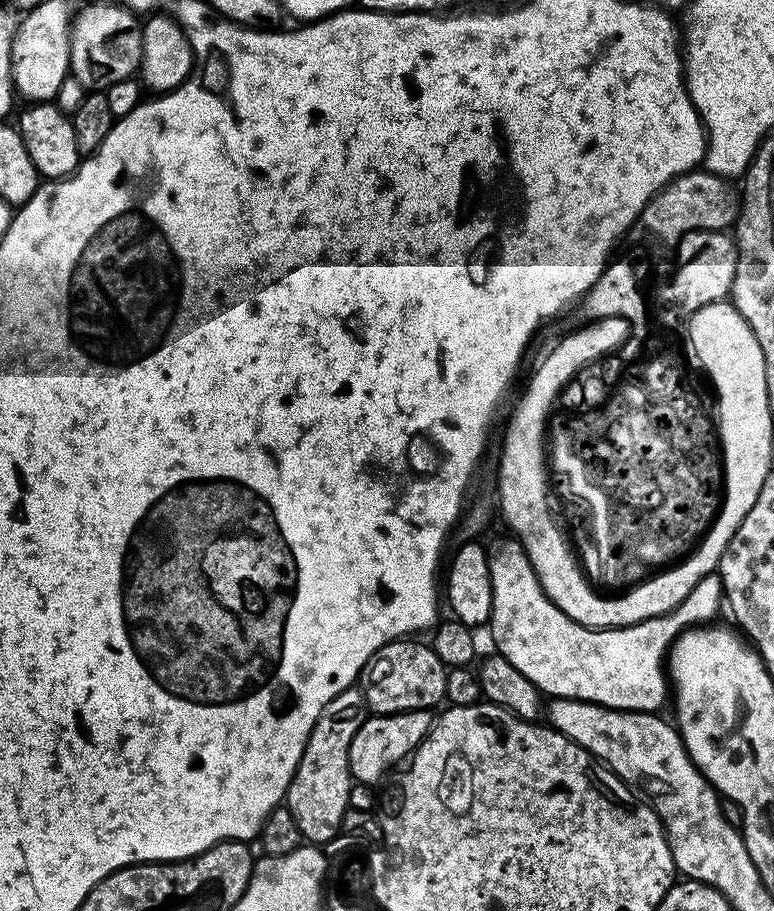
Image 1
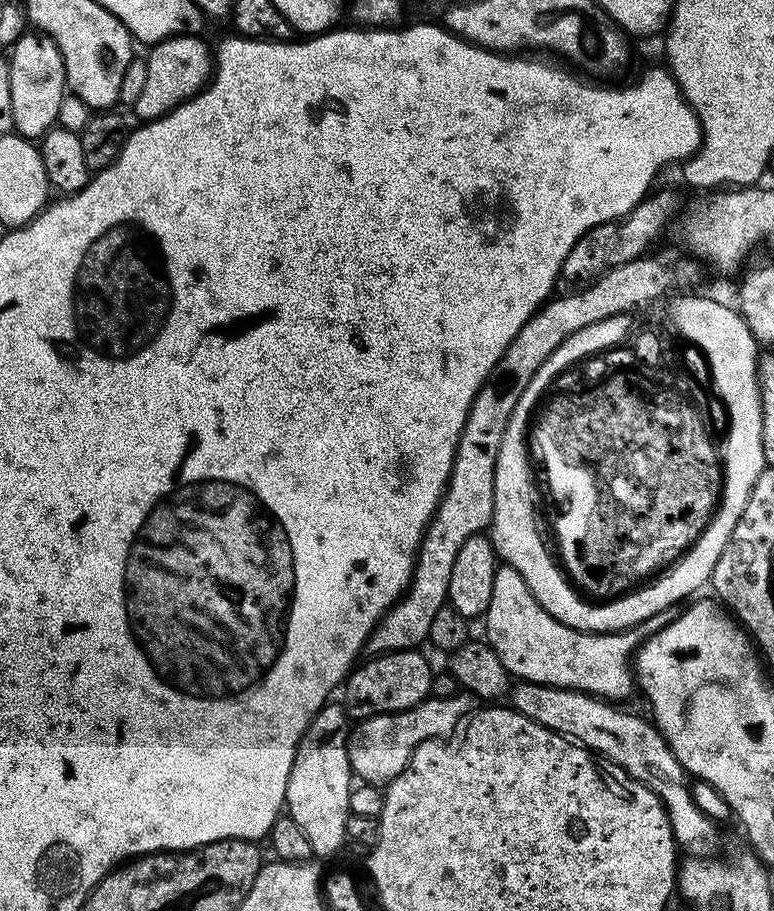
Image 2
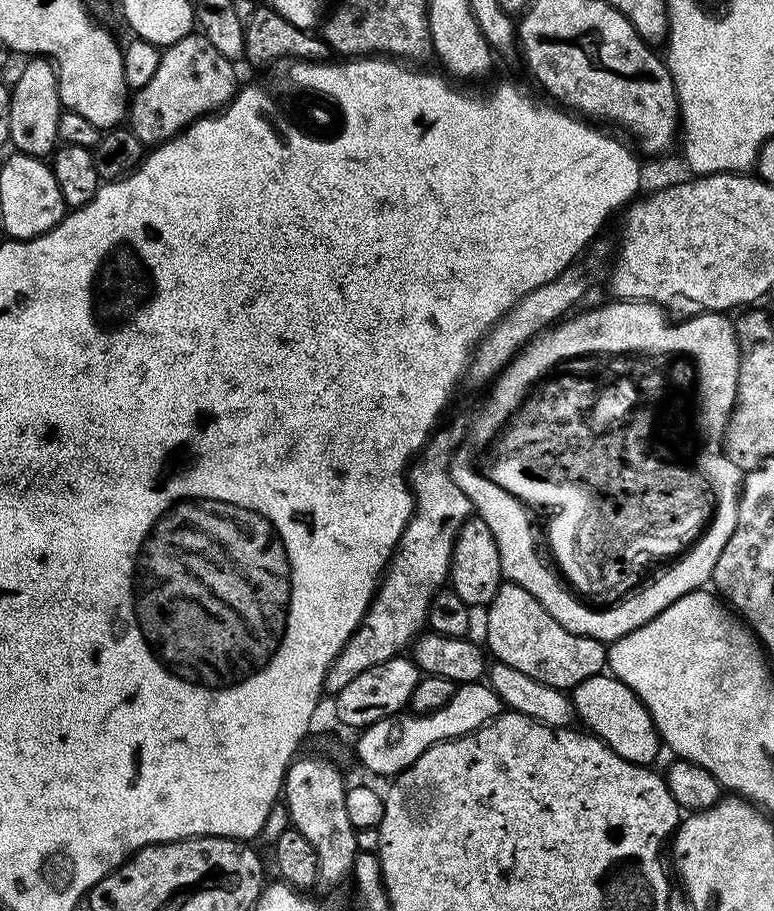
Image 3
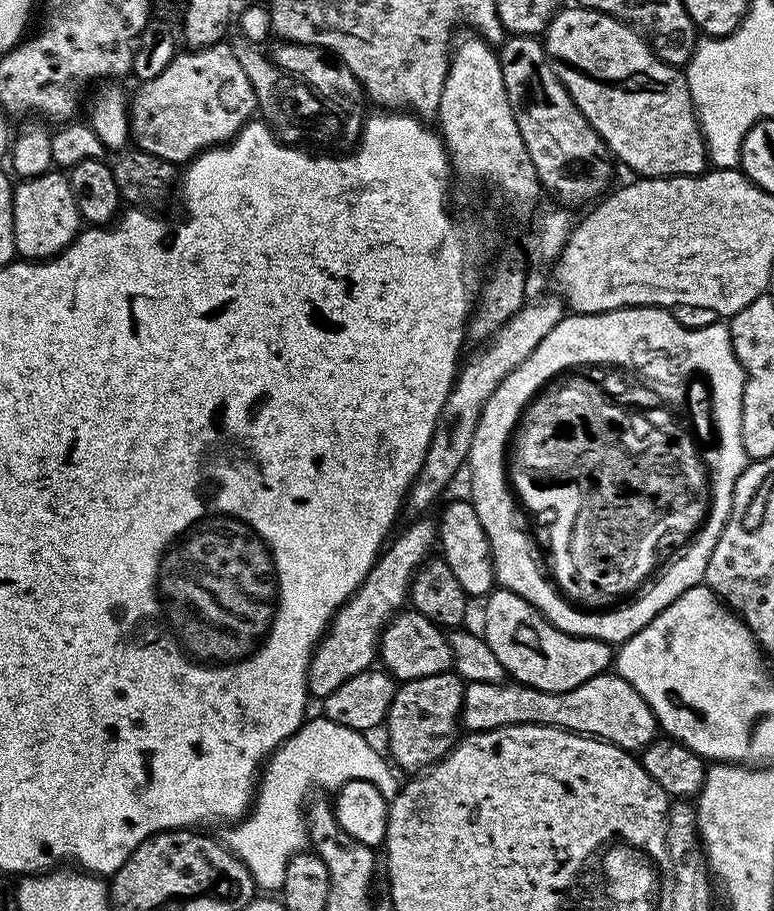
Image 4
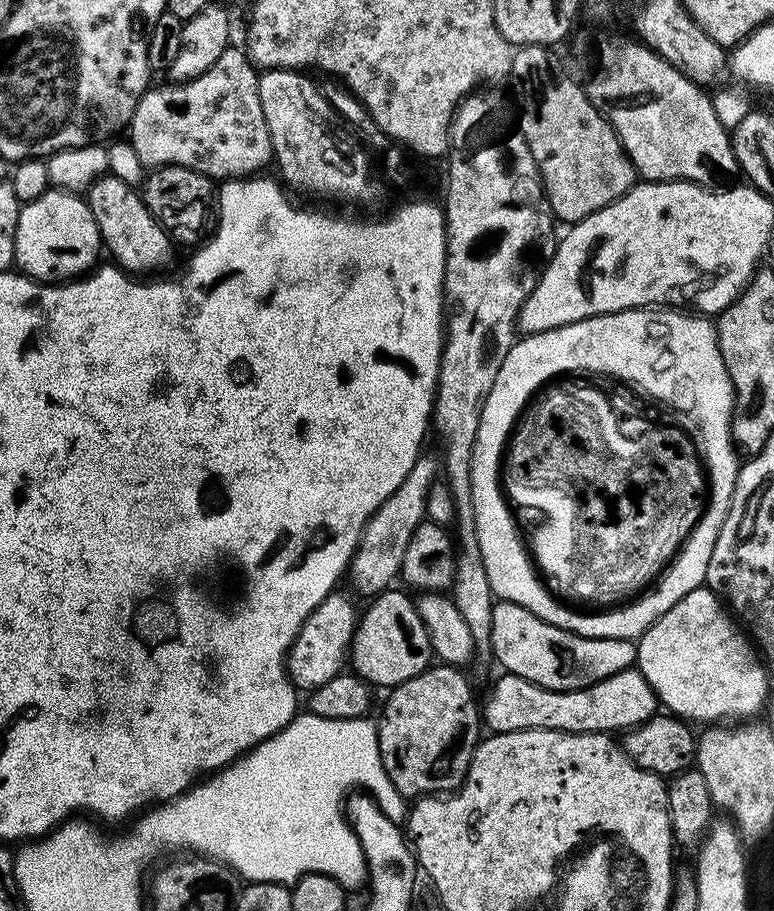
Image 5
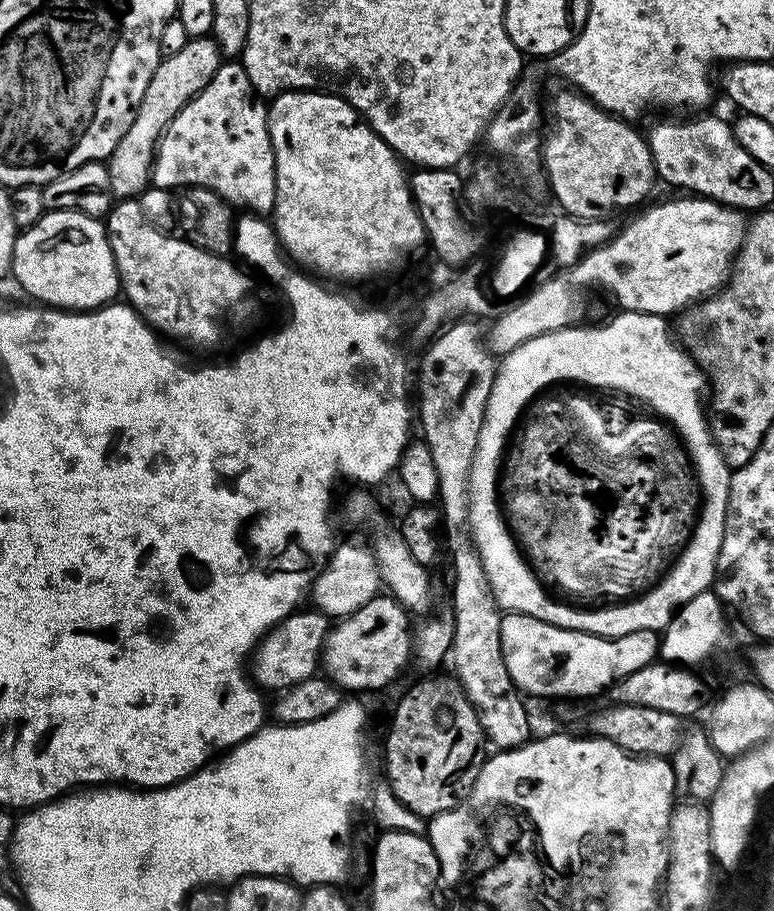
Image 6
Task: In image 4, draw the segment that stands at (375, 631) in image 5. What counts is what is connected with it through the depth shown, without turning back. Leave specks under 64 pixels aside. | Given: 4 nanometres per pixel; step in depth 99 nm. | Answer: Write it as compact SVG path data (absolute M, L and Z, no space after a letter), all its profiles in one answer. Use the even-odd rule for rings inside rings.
M401 610L385 624L380 633L378 660L383 671L393 680L403 682L449 671L452 668L452 651L445 629L439 624L415 610Z

